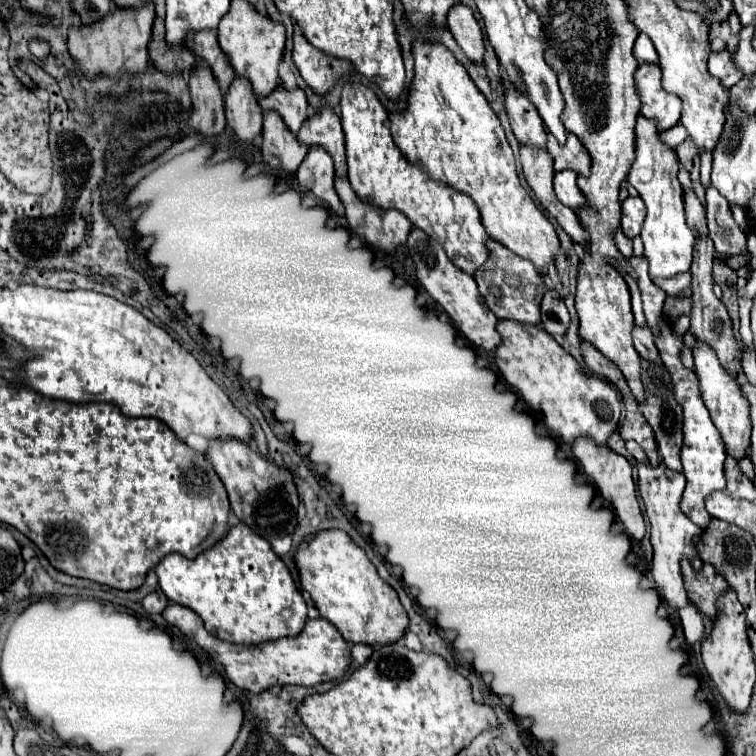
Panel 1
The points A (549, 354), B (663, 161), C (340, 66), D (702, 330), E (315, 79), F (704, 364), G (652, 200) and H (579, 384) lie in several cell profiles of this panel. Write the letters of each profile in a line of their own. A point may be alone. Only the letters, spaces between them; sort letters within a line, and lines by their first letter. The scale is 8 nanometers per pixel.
A H
B G
C E
D
F

